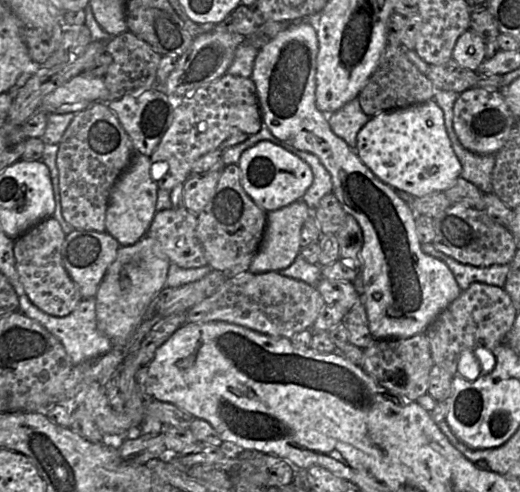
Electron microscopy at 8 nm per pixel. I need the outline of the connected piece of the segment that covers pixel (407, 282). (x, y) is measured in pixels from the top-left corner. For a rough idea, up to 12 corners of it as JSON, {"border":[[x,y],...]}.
{"border":[[315,17],[261,49],[265,126],[316,155],[363,232],[375,339],[425,332],[462,290],[416,214],[316,106]]}

